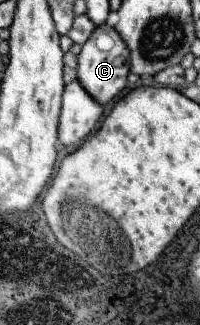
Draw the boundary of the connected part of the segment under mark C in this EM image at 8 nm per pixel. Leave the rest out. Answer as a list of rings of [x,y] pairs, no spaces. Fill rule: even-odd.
[[[106,23],[100,24],[93,29],[76,56],[76,79],[87,96],[96,100],[101,106],[109,104],[121,92],[125,83],[130,81],[129,57],[127,46],[117,31]]]

